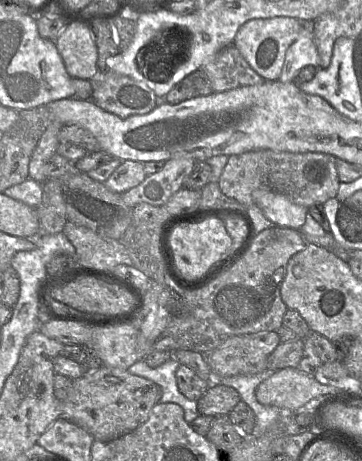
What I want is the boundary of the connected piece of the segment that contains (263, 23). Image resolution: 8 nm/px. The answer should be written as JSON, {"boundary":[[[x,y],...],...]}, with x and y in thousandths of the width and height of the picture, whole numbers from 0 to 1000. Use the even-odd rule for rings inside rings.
{"boundary":[[[809,37],[707,39],[674,50],[652,72],[644,98],[693,148],[738,176],[771,174],[790,115],[826,80],[831,46]]]}

